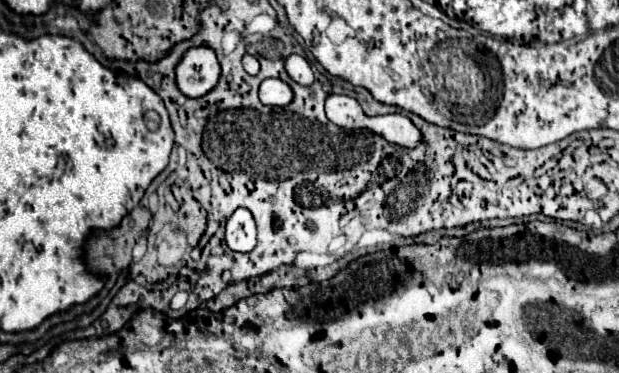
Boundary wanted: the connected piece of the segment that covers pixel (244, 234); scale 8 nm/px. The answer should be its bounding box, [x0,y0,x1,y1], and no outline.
[225,208,257,252]

